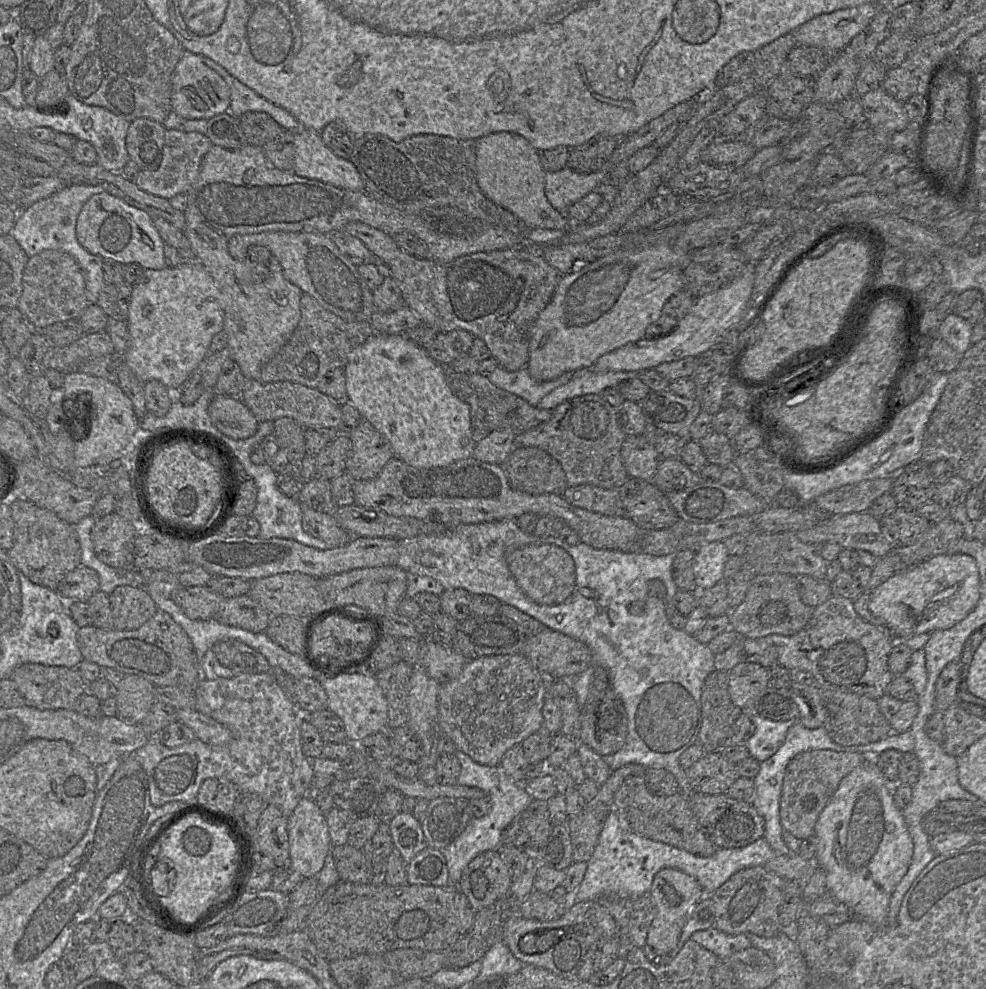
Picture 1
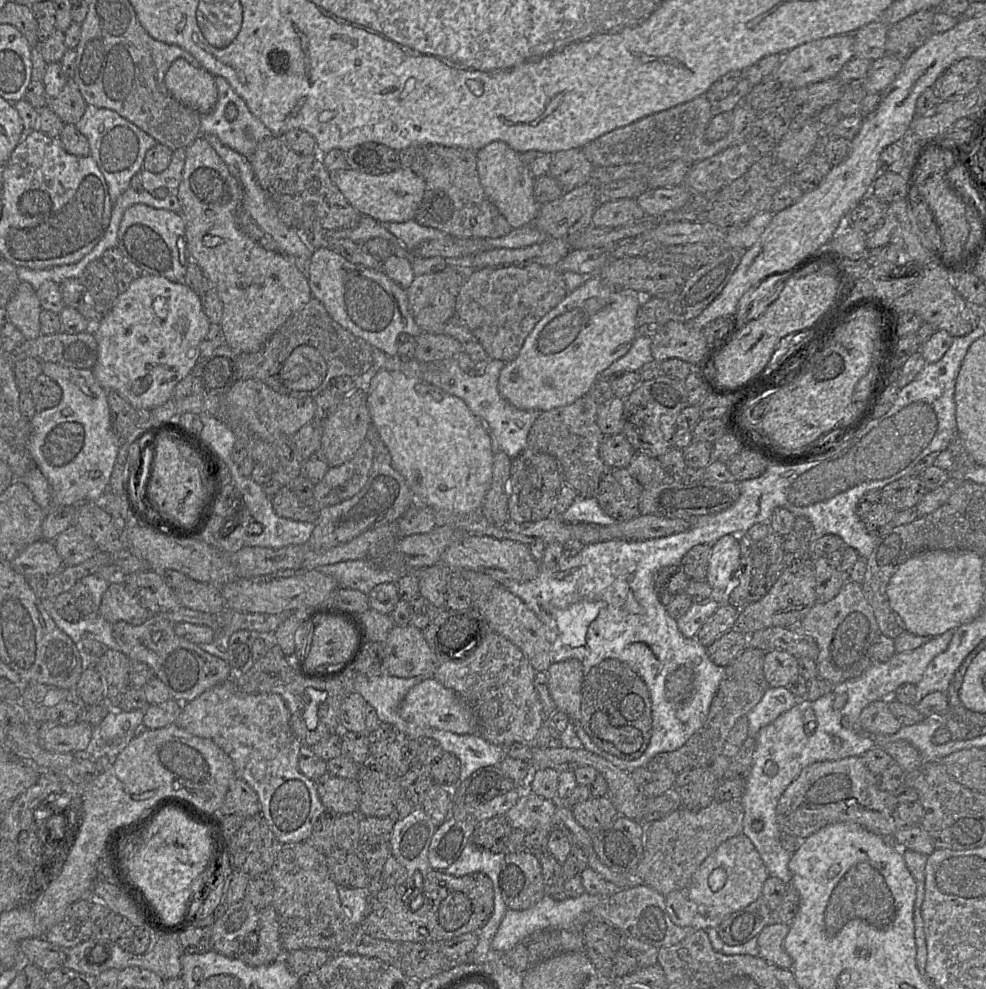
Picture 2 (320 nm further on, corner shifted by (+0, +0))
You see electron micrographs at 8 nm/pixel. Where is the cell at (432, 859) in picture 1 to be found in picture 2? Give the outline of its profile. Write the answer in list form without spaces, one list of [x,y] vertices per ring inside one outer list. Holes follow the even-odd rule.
[[[448,817],[436,827],[428,850],[432,870],[445,871],[458,859],[463,848],[471,841],[477,823],[475,820]]]

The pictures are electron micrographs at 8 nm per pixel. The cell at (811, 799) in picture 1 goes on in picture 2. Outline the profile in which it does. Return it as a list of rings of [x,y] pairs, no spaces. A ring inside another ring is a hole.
[[[861,756],[821,761],[805,767],[780,796],[776,821],[782,833],[798,839],[835,823],[858,825],[883,838],[893,838],[898,829],[911,826],[900,822],[892,792],[879,788],[879,776],[867,769]]]

